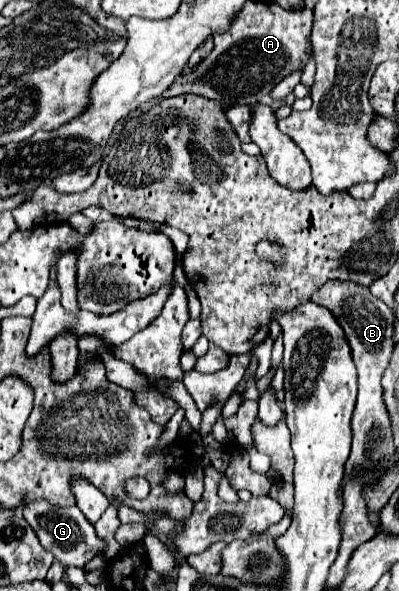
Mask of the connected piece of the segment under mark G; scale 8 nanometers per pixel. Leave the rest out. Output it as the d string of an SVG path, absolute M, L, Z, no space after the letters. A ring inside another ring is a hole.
M33 502L33 506L25 506L23 514L25 514L25 520L29 522L29 526L35 530L41 546L53 554L55 562L63 564L65 568L69 568L69 566L81 568L95 554L103 552L103 542L97 538L93 524L89 524L89 520L81 514L81 510L77 506L59 510L55 506L49 506L47 502Z

